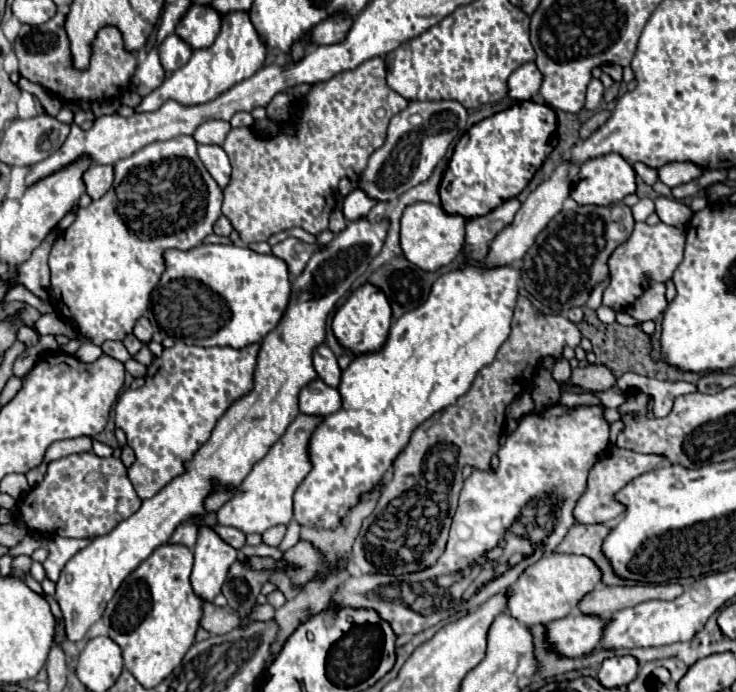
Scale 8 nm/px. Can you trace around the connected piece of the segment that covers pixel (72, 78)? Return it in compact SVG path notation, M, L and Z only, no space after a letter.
M56 12L54 18L40 26L24 24L16 36L14 52L20 60L20 74L30 82L36 82L48 88L52 94L64 100L104 100L118 98L118 94L128 92L130 80L136 68L136 54L130 54L122 46L122 36L116 28L102 28L92 44L94 54L90 68L80 72L72 68L70 62L70 44L64 30L64 12Z

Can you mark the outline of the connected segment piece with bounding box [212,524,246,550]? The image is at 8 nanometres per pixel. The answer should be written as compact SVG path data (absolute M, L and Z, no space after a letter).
M214 524L214 526L212 526L212 530L214 530L214 532L218 532L218 536L220 536L226 544L230 544L232 548L236 548L236 550L240 550L240 548L246 544L246 534L244 534L244 532L240 532L240 530L236 530L236 528Z

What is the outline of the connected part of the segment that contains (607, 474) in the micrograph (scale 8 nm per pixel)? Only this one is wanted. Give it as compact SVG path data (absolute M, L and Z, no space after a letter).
M618 446L610 448L610 452L604 454L602 458L598 458L594 468L590 470L586 492L582 492L582 496L578 498L578 504L574 506L574 520L576 520L576 524L608 524L610 520L618 518L624 512L624 506L614 500L614 494L620 488L624 488L632 478L658 468L662 462L664 462L662 456L636 454L636 452L622 450Z

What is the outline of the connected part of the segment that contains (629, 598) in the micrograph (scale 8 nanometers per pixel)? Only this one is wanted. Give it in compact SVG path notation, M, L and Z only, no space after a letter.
M598 584L594 592L588 592L580 602L578 610L586 616L606 618L616 610L636 606L646 600L674 600L682 594L680 584L646 584L646 586L606 586Z

